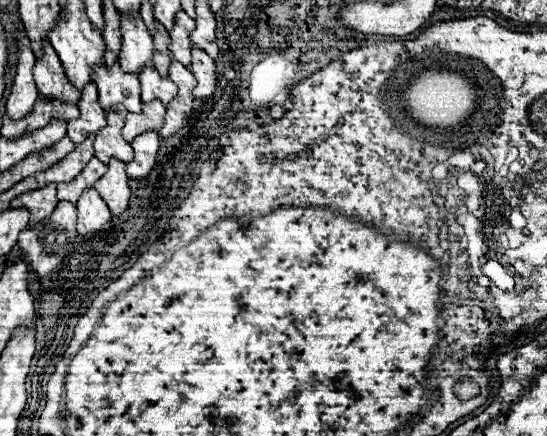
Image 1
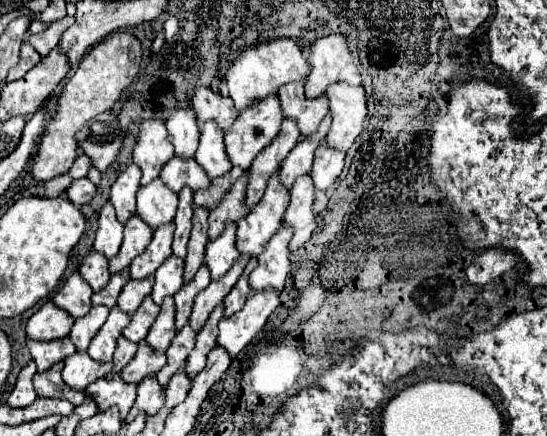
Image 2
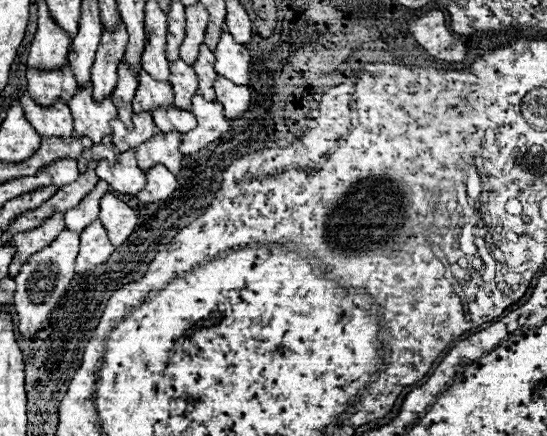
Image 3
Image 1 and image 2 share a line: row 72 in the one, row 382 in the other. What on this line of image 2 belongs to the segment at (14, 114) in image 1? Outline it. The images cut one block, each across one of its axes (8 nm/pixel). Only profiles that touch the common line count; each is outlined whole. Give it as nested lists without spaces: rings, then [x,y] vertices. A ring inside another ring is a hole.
[[[30,360],[28,366],[24,366],[18,374],[18,380],[16,380],[16,386],[14,390],[10,392],[8,396],[8,404],[12,408],[22,408],[22,406],[28,406],[36,400],[36,390],[32,386],[32,376],[36,372],[36,364]]]

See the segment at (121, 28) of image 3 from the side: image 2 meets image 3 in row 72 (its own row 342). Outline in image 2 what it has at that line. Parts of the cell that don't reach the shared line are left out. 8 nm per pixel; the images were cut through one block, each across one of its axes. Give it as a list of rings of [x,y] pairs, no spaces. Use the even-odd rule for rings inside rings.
[[[112,306],[108,320],[98,330],[98,334],[92,338],[88,354],[96,362],[112,362],[112,354],[116,350],[116,340],[122,334],[122,328],[128,326],[128,322],[130,322],[130,314],[122,312],[118,306]]]

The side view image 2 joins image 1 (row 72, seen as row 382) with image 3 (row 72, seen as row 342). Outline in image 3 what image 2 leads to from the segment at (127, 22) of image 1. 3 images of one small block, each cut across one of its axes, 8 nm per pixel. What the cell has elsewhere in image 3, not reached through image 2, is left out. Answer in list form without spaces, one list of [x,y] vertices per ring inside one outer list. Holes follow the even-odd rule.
[[[140,70],[138,78],[138,90],[132,98],[134,112],[152,112],[152,108],[158,106],[172,106],[172,86],[170,82],[158,82],[152,76],[148,76],[144,70]]]

